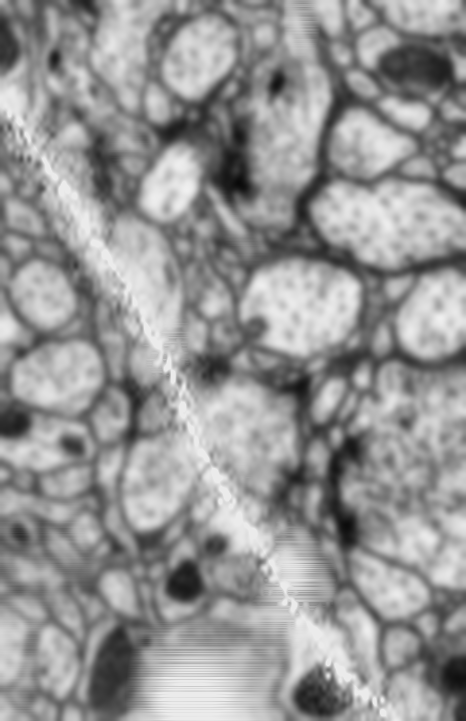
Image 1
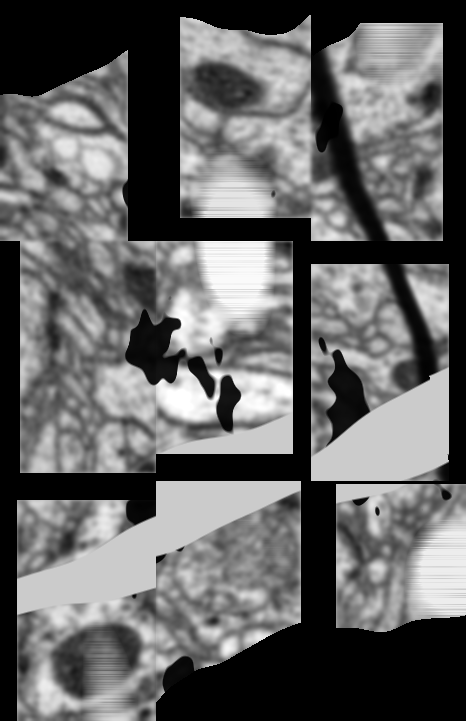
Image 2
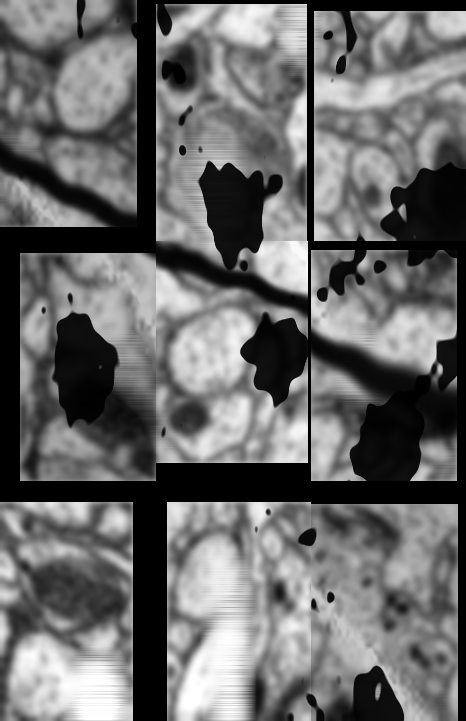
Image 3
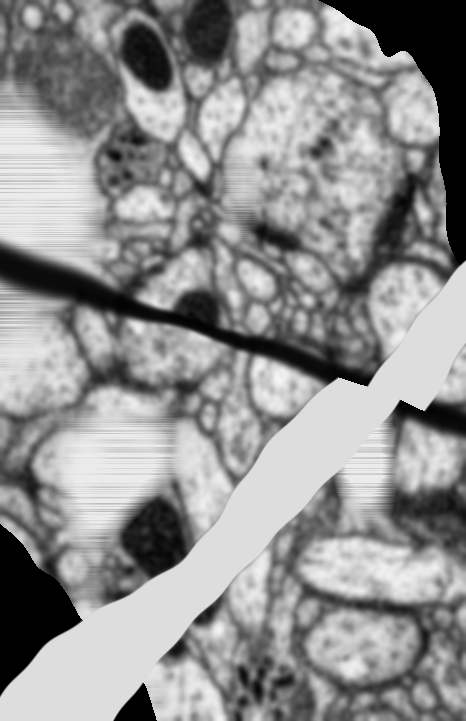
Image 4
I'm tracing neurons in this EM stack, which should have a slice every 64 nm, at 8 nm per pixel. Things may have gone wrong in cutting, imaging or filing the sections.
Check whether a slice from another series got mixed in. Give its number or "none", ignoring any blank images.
2

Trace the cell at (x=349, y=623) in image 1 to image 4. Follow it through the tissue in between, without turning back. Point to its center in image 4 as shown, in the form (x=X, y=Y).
(x=193, y=159)

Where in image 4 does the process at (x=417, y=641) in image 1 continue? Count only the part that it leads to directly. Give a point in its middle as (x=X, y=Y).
(x=198, y=81)

